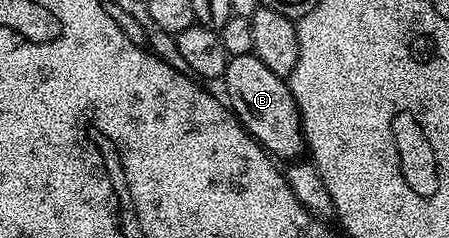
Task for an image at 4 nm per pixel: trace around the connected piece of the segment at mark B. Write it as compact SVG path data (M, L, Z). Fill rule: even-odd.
M240 54L231 56L228 62L225 84L225 99L230 111L271 157L294 162L301 157L298 156L301 152L303 155L306 139L302 137L302 119L290 93L289 83L283 77L272 74L272 70L268 70L260 58L252 54Z

